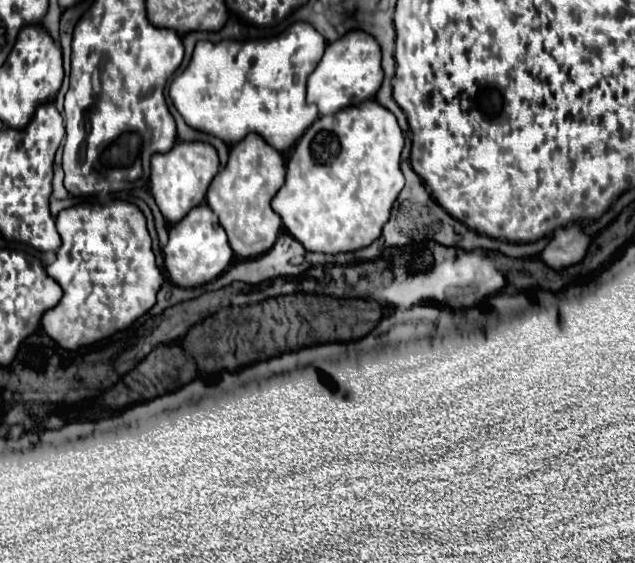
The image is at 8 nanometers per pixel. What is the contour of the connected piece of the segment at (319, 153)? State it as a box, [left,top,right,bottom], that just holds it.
[271,100,405,254]

